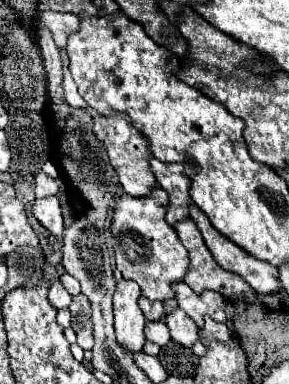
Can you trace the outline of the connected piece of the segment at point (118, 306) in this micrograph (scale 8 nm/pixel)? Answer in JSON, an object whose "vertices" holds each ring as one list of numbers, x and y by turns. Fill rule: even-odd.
{"vertices":[[121,279,117,283,117,291,113,295,113,327,117,343,127,351,141,351,145,345,145,317,137,305,139,285,135,281]]}

